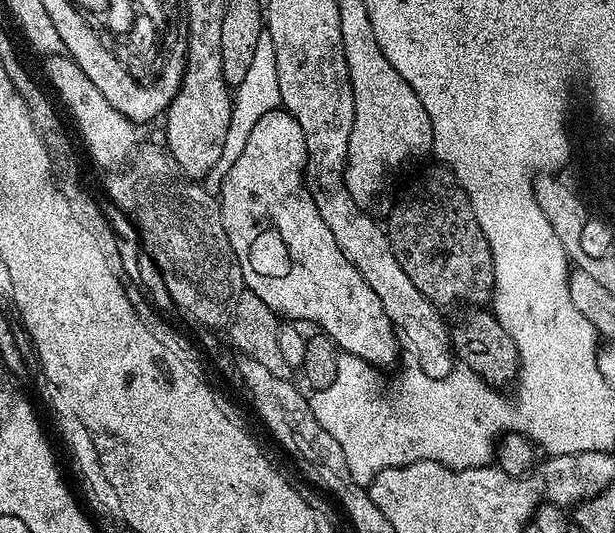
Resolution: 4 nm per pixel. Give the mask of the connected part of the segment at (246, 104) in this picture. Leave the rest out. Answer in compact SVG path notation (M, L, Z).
M264 37L257 41L257 50L253 53L253 62L250 63L249 69L245 72L241 85L234 88L229 130L225 132L225 149L221 149L221 157L217 157L217 165L213 165L213 169L209 169L209 173L201 180L208 191L218 193L225 181L225 173L229 173L233 161L237 161L241 149L245 149L245 141L249 141L249 133L253 133L253 125L257 125L257 121L261 121L261 117L265 113L274 111L280 106L280 97L281 89L277 81L273 41Z

